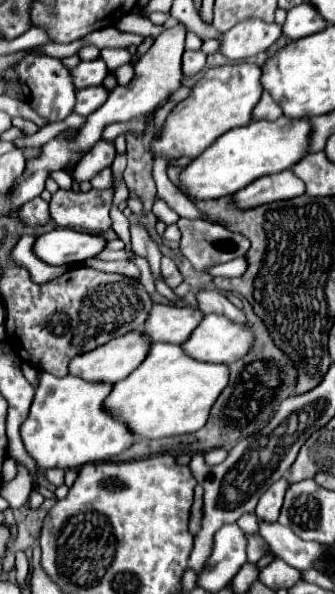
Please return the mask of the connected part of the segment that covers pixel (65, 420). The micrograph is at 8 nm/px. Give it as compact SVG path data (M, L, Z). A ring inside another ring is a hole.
M41 374L35 390L35 400L27 420L21 424L21 438L25 450L35 460L39 470L49 468L81 468L89 462L103 462L109 456L121 454L133 444L133 434L125 424L115 422L103 410L103 400L111 392L111 384L85 382L75 376L55 378Z

